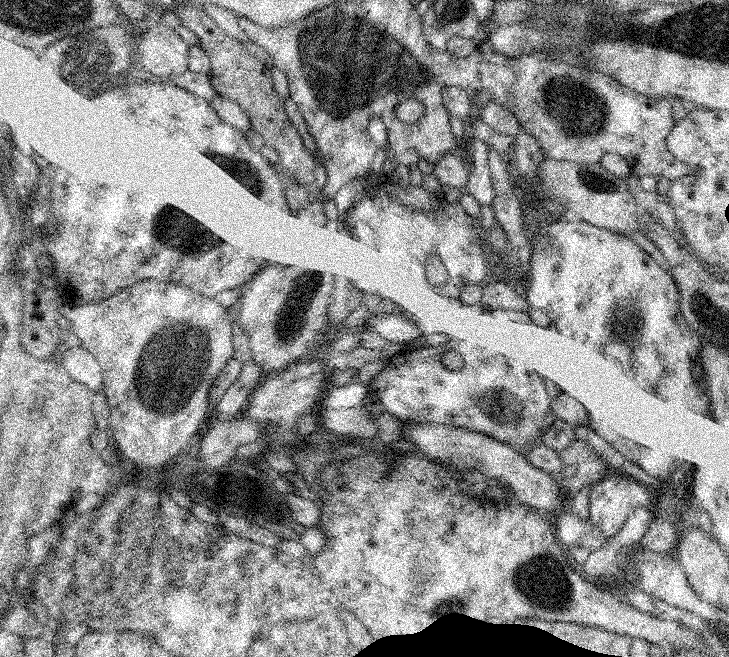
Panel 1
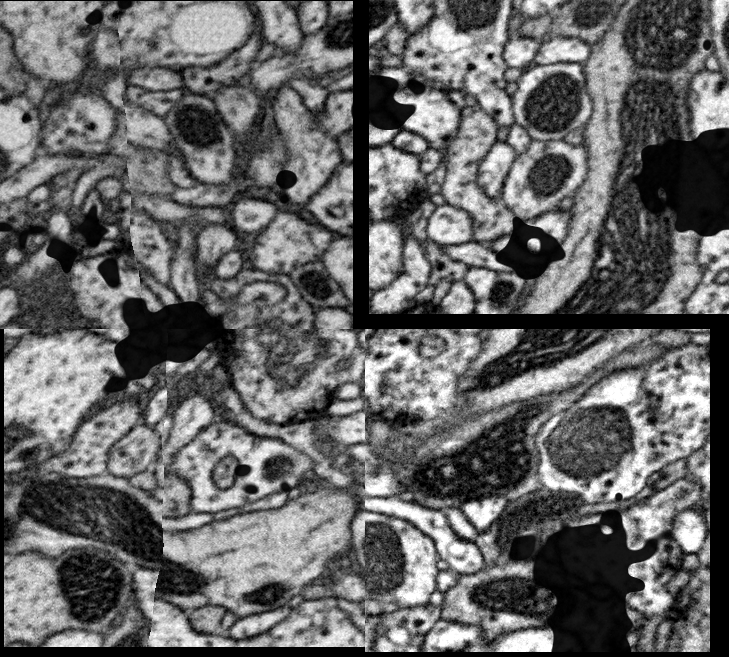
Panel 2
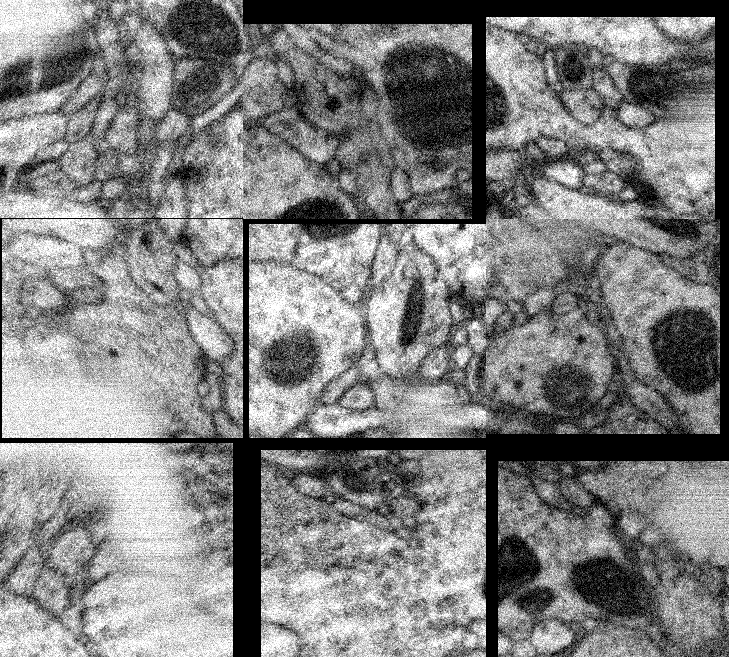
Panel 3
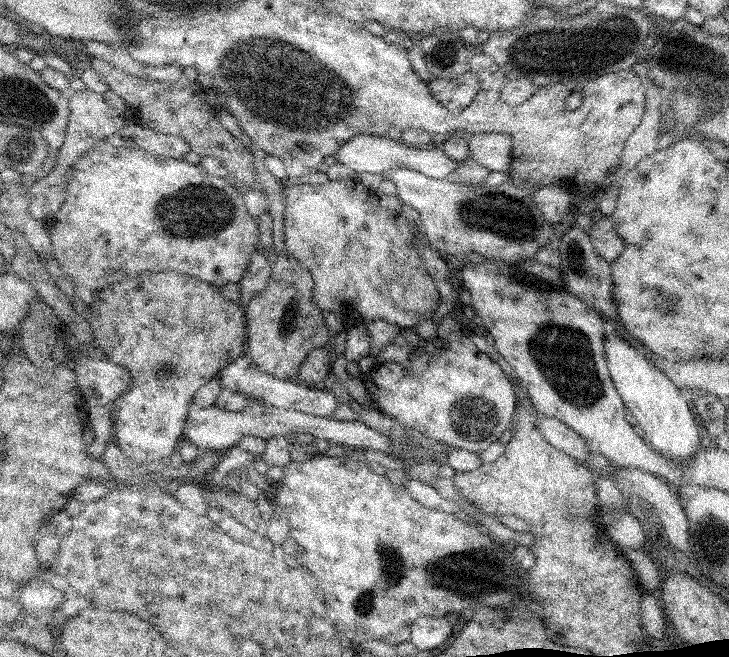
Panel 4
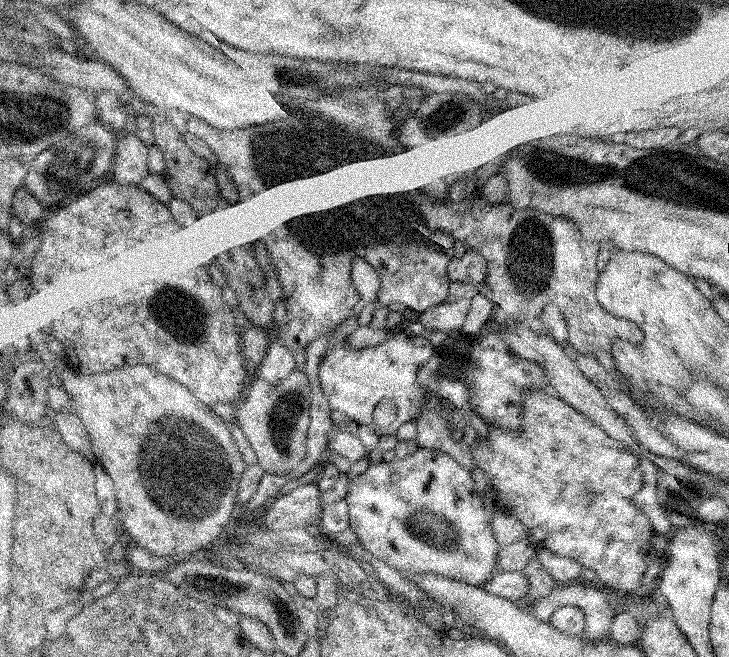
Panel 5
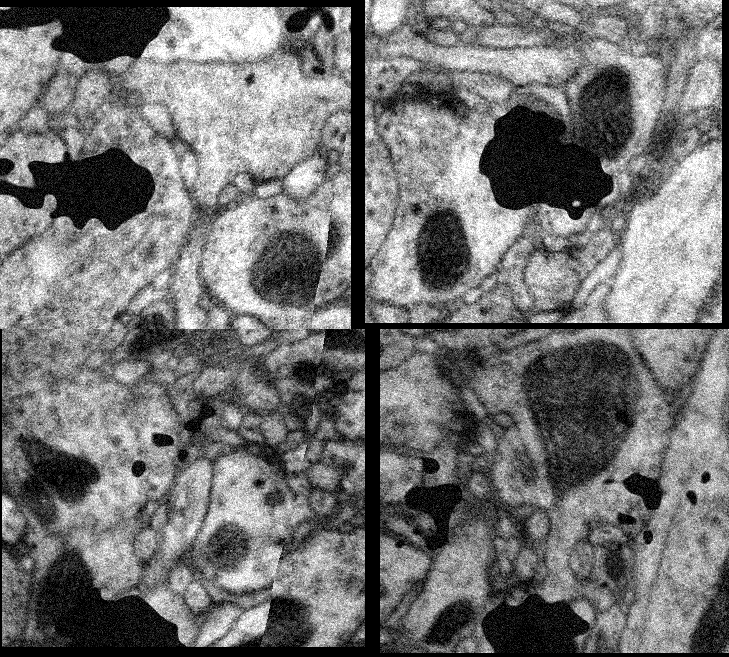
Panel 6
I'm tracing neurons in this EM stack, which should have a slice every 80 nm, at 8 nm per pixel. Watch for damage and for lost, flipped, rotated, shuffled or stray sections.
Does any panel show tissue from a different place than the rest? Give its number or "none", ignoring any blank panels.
2

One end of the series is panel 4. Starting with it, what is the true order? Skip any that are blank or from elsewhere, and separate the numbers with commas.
4, 3, 6, 1, 5

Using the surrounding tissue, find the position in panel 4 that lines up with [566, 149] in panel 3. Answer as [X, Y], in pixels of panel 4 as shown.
[431, 141]

